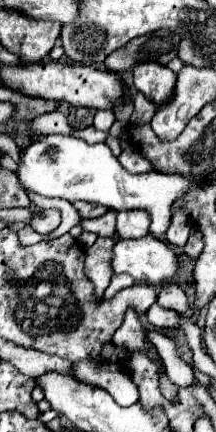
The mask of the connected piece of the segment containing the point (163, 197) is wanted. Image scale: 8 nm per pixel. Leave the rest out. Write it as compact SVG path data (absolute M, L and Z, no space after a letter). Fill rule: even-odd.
M47 134L21 150L17 178L23 190L39 196L63 198L69 202L95 202L117 212L145 210L151 216L151 234L157 238L161 238L169 226L171 204L193 188L191 176L185 174L167 174L157 170L147 174L131 174L119 164L105 142L87 144L81 138L63 134Z

